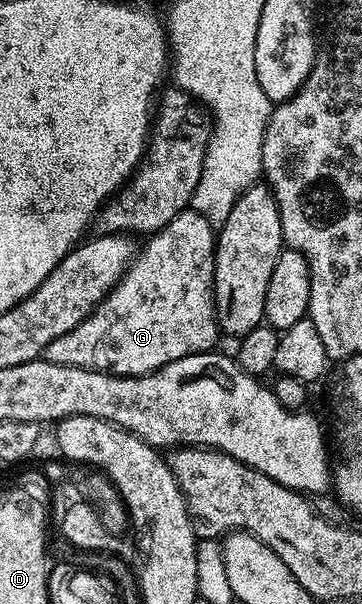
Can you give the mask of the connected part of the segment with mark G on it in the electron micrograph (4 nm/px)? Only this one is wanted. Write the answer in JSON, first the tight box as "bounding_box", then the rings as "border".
{"bounding_box":[45,209,221,375],"border":[[[188,209],[182,211],[177,217],[173,217],[173,221],[169,221],[169,225],[165,225],[161,230],[154,232],[154,234],[144,242],[148,243],[145,244],[144,247],[142,244],[142,246],[138,248],[135,258],[132,259],[130,265],[127,266],[126,273],[120,277],[119,284],[96,305],[90,317],[83,319],[81,325],[69,329],[69,333],[57,337],[57,341],[53,341],[47,346],[45,352],[46,359],[48,359],[50,363],[56,363],[57,365],[73,365],[74,367],[84,367],[85,369],[93,369],[94,371],[108,371],[110,375],[148,375],[186,355],[196,355],[202,351],[212,350],[212,348],[216,346],[215,338],[220,338],[221,335],[219,322],[215,320],[216,238],[216,228],[208,219],[201,217],[201,213]]]}

